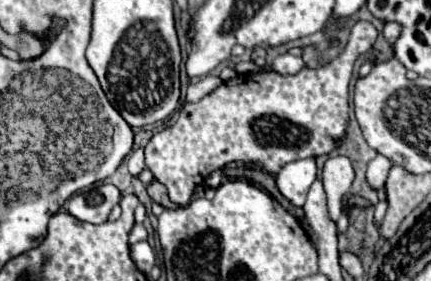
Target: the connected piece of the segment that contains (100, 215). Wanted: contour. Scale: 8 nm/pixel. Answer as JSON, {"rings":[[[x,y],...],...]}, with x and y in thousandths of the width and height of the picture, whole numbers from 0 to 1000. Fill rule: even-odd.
{"rings":[[[239,655],[225,669],[211,669],[202,683],[169,690],[155,712],[155,747],[193,790],[211,797],[239,797],[253,754],[262,747],[267,726],[276,726],[281,683],[262,655]]]}

